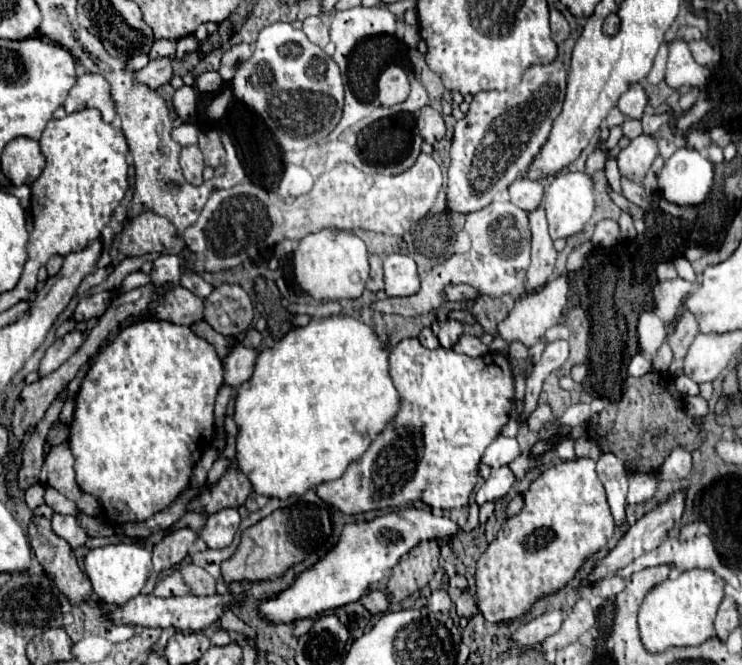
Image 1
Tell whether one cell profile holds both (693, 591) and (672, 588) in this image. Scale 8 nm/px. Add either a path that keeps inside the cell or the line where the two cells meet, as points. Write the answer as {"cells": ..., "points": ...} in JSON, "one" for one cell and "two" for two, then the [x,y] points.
{"cells":"one","points":[[685,593]]}

